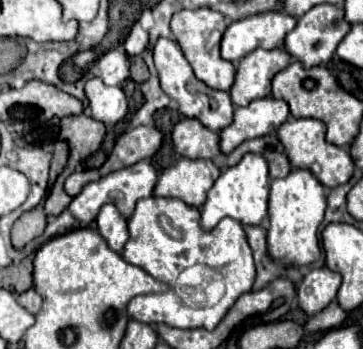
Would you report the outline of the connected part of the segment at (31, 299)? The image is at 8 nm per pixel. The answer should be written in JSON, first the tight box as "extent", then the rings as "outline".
{"extent":[16,289,42,315],"outline":[[[28,289],[28,291],[24,291],[24,293],[18,293],[16,297],[18,297],[18,303],[20,303],[26,311],[30,311],[32,315],[36,315],[36,313],[40,311],[42,297],[40,297],[34,289]]]}

